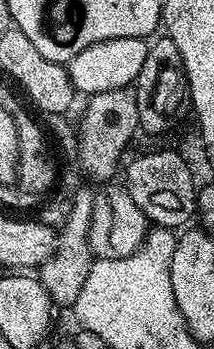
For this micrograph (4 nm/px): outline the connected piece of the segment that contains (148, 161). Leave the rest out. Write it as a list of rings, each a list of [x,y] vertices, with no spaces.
[[[147,152],[129,164],[126,165],[127,193],[133,202],[137,202],[137,206],[141,206],[152,225],[179,230],[192,223],[197,212],[197,183],[195,184],[195,176],[181,153]]]

